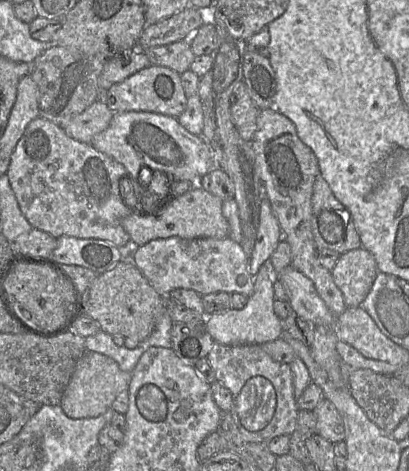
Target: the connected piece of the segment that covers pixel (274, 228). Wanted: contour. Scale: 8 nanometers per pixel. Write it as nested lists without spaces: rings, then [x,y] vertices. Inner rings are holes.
[[[267,195],[262,200],[257,238],[248,260],[249,272],[252,276],[255,277],[260,267],[270,260],[281,240],[283,240],[282,229]]]

